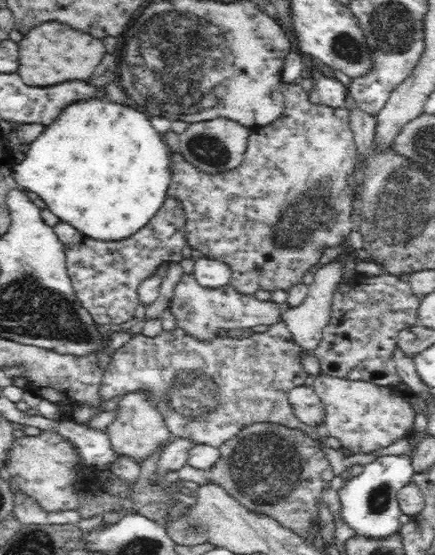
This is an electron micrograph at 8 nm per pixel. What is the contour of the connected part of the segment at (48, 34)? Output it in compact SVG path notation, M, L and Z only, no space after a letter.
M58 21L40 23L31 28L18 42L19 65L18 74L23 83L31 87L49 87L67 81L85 81L93 75L95 67L107 55L107 49L101 39L95 39L81 31L71 31L67 25Z

